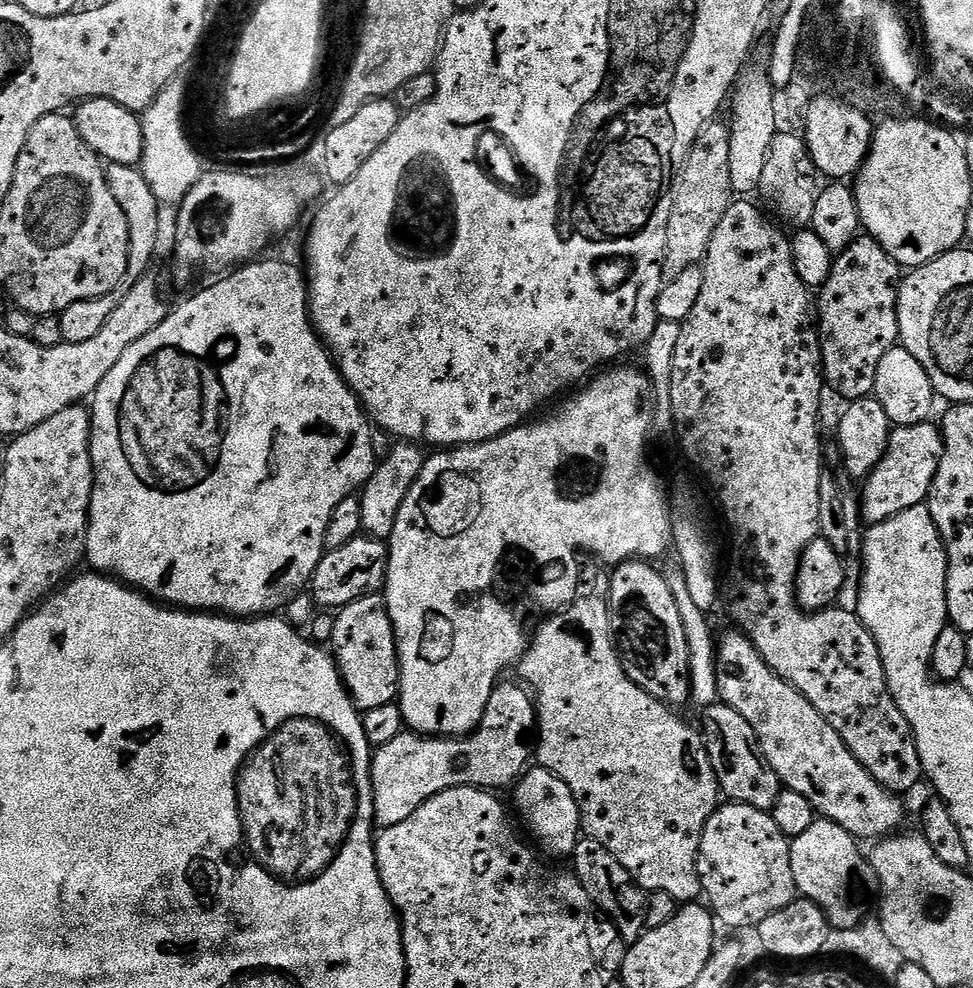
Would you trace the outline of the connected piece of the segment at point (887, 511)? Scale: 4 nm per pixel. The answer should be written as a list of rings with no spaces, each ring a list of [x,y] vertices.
[[[932,422],[893,427],[884,456],[862,484],[863,519],[869,525],[881,524],[886,518],[894,518],[894,514],[902,514],[902,510],[910,510],[910,506],[925,503],[943,453],[943,431]]]

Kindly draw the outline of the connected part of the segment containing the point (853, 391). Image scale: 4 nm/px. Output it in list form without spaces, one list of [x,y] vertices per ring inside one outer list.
[[[860,234],[833,259],[830,278],[819,289],[818,331],[824,383],[844,402],[862,400],[875,393],[878,362],[882,362],[882,354],[897,347],[901,279],[901,265],[882,250],[875,238]]]

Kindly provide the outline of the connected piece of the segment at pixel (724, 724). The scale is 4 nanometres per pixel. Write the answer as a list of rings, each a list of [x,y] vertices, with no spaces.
[[[717,702],[703,709],[699,727],[702,729],[704,745],[714,766],[714,774],[720,783],[720,791],[729,801],[746,806],[770,810],[782,791],[780,779],[765,761],[754,726],[728,704]]]

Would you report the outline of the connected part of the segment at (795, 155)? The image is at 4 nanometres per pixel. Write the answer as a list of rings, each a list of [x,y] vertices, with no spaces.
[[[776,133],[771,140],[765,169],[762,170],[762,179],[757,188],[758,196],[768,205],[767,211],[775,219],[785,225],[790,224],[793,228],[806,228],[811,225],[814,216],[817,178],[816,164],[803,137],[798,134]]]

